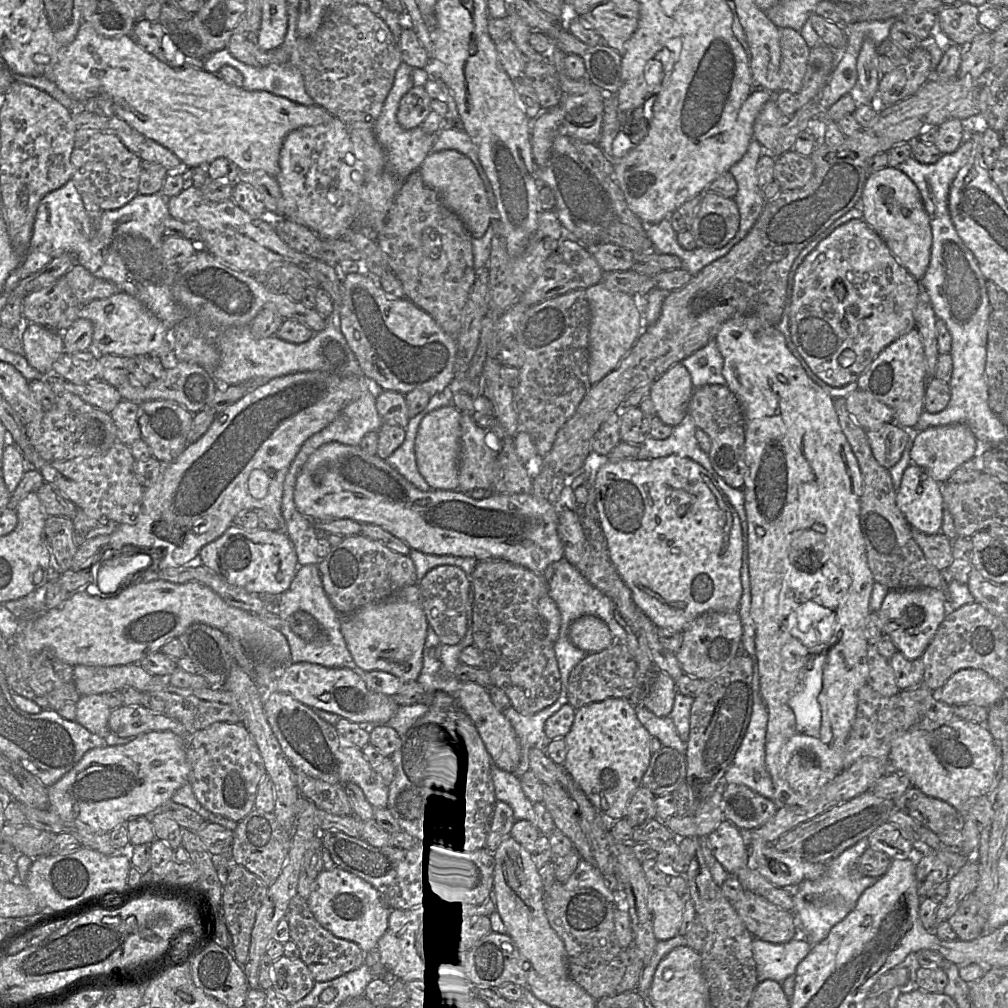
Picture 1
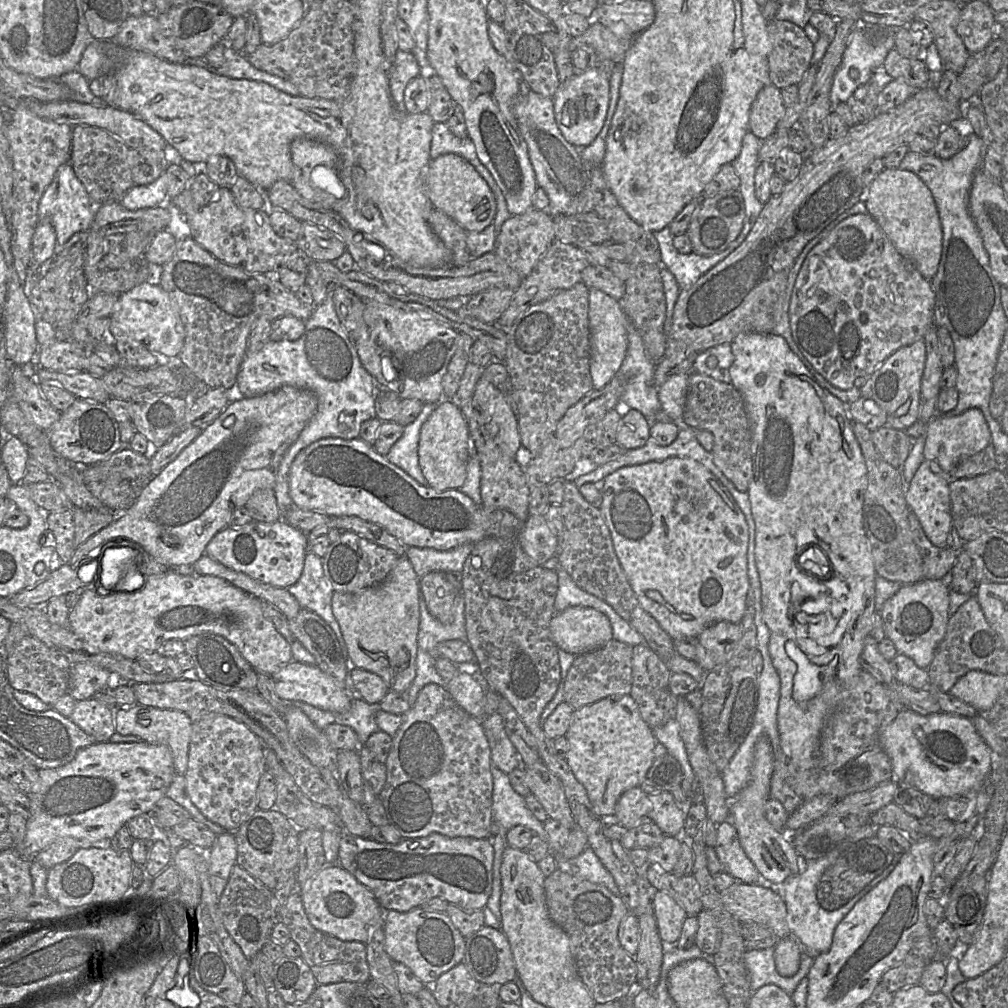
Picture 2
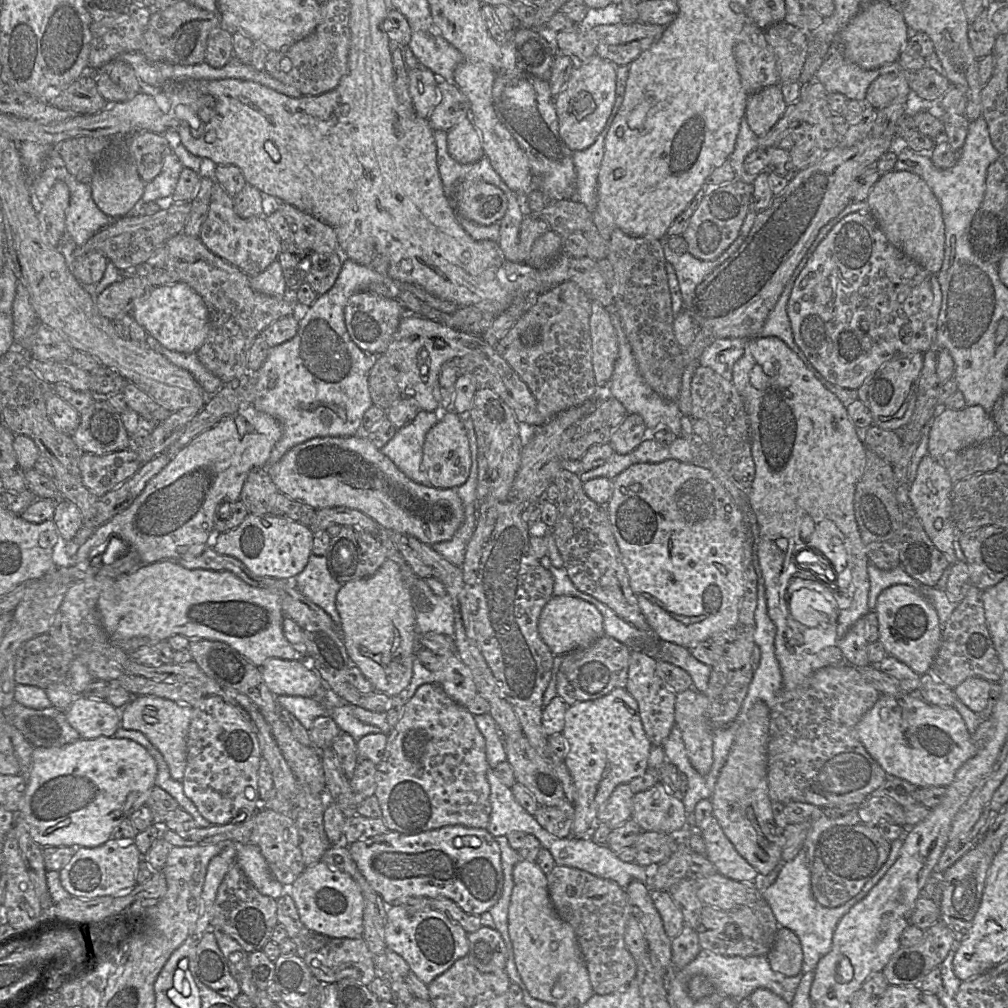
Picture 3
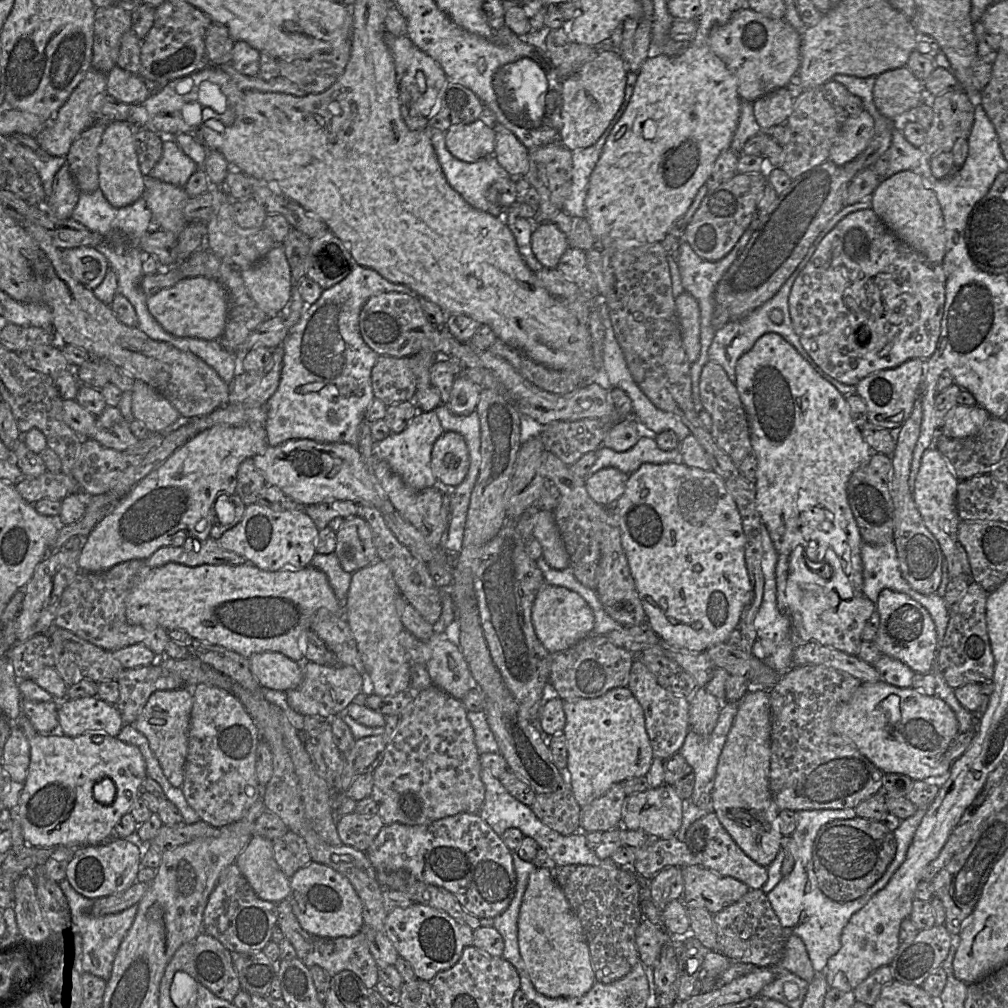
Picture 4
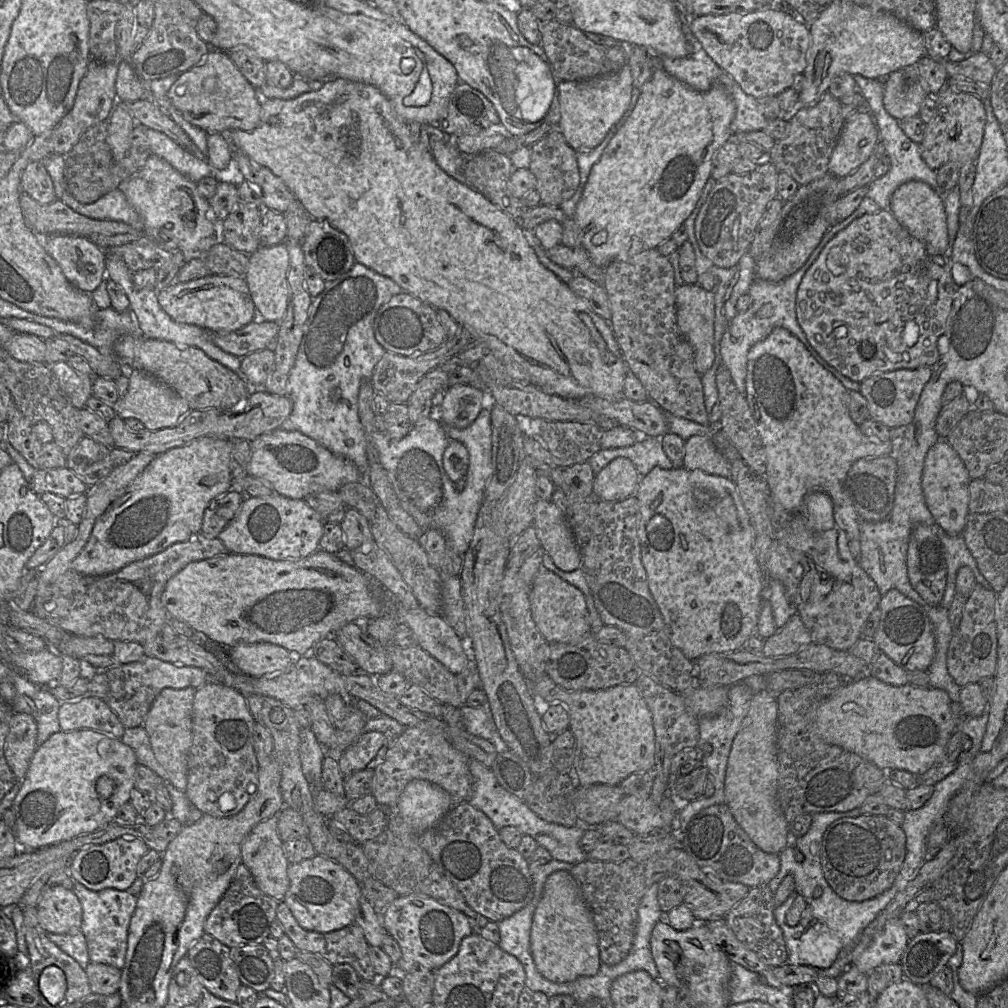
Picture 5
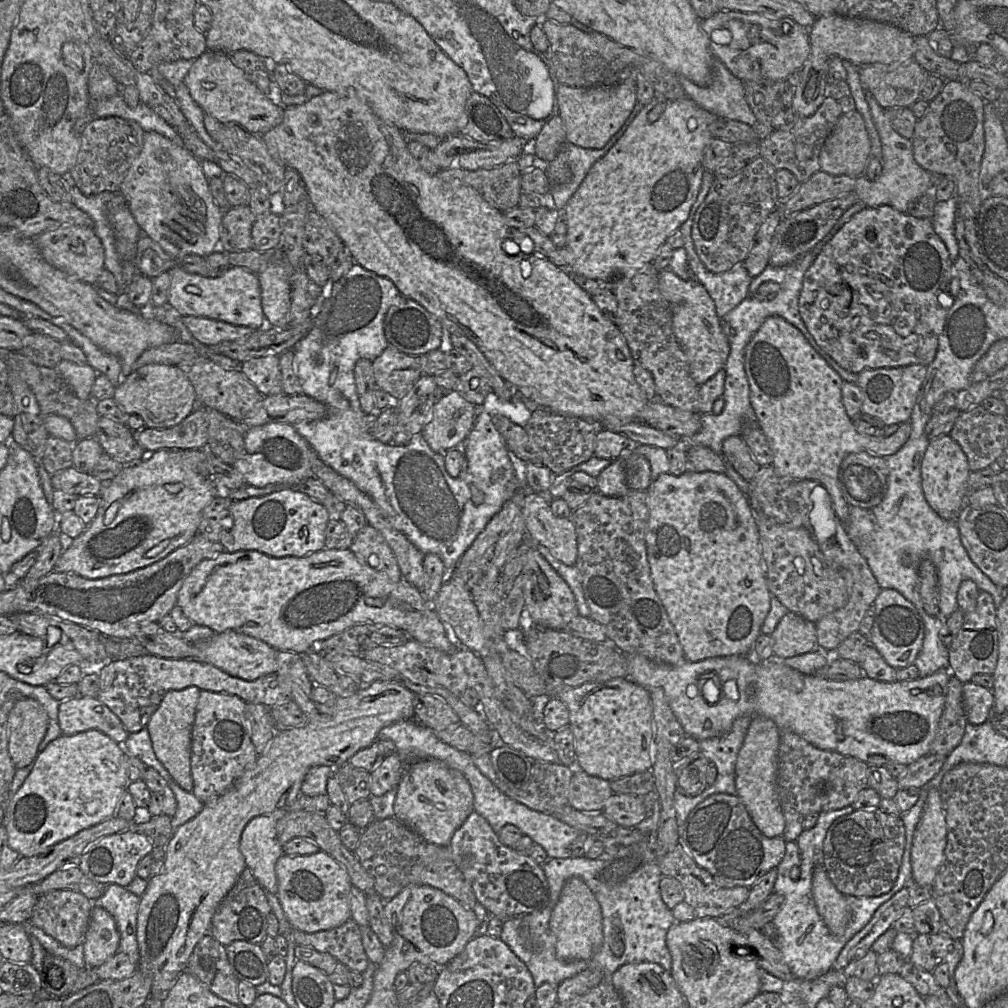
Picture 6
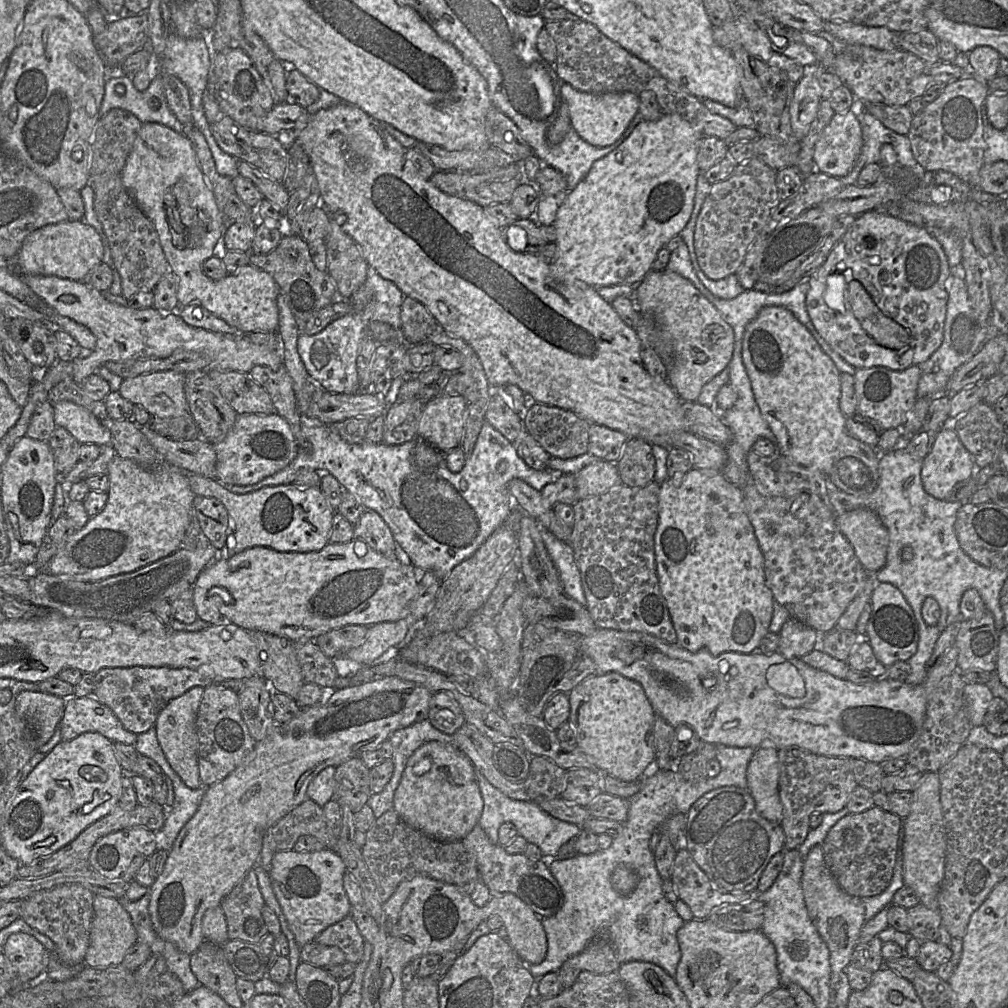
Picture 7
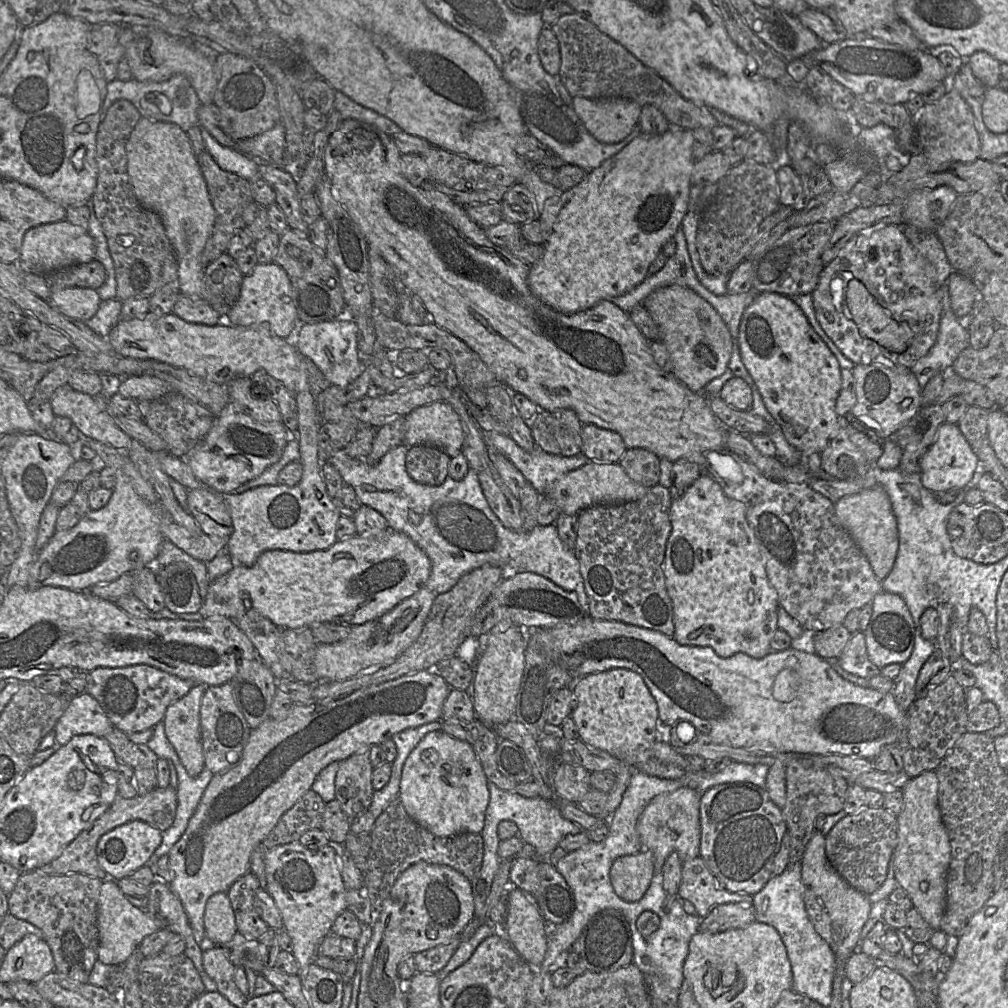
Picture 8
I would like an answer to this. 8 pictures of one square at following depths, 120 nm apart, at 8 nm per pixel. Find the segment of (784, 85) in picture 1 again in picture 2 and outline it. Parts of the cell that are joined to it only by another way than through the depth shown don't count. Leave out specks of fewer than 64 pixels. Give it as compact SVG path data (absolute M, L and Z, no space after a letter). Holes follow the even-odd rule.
M771 20L768 33L772 43L770 82L780 90L798 85L811 66L813 43L802 28L786 20Z

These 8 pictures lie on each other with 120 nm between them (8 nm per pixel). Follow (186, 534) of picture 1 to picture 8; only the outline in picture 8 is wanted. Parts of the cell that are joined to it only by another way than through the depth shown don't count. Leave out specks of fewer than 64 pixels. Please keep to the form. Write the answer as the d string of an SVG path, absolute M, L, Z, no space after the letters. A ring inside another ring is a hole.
M86 436L80 446L94 450L105 467L116 470L116 485L108 503L99 510L90 510L71 529L55 531L46 545L37 553L29 571L27 586L44 586L86 591L94 585L109 583L125 573L146 566L154 566L164 539L161 525L166 517L160 506L143 500L135 491L129 477L123 472L125 451Z

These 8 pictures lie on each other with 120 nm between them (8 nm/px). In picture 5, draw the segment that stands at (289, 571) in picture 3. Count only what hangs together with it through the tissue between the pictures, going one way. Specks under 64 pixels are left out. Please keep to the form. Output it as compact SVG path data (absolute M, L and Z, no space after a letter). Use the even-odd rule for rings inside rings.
M273 493L266 497L246 497L231 522L217 536L230 553L258 555L272 560L303 559L319 549L324 522L303 499Z

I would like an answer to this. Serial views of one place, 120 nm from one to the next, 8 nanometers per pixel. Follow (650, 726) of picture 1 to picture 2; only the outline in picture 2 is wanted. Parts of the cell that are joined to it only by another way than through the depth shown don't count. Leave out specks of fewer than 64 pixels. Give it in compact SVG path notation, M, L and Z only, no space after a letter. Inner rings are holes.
M670 719L663 726L653 728L652 732L656 740L666 747L667 752L678 760L684 777L692 782L693 790L697 790L698 781L688 759L685 744L680 736L678 722L675 719Z

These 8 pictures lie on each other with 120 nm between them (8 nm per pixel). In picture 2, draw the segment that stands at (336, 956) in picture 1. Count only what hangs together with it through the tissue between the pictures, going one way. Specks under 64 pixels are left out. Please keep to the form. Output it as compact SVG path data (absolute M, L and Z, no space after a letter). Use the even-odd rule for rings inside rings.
M301 890L292 893L278 908L278 921L284 923L291 939L300 947L301 957L310 967L317 985L338 982L357 982L367 984L371 979L366 956L366 944L359 941L343 941L316 929L309 921L304 910Z

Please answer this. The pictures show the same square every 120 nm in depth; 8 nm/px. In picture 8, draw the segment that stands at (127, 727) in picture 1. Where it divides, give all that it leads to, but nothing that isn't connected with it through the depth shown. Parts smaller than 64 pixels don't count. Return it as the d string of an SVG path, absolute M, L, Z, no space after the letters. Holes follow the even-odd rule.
M195 684L185 696L167 708L163 718L166 736L190 777L198 776L205 767L200 730L200 705L205 688L202 684Z

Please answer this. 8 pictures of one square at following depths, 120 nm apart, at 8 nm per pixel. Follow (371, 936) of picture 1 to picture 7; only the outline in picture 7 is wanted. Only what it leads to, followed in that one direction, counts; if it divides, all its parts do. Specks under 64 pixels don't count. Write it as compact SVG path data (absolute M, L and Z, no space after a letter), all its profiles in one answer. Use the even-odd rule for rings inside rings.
M324 848L316 852L276 851L269 870L273 891L286 917L289 929L300 948L313 941L323 930L350 915L352 906L343 885L346 866L337 852Z

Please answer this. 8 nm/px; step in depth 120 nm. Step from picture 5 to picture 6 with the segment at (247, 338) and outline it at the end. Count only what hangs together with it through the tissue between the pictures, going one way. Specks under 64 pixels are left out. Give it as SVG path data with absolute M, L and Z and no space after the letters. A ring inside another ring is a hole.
M186 315L182 316L182 320L193 337L204 345L234 341L249 336L254 331L250 327L200 316Z

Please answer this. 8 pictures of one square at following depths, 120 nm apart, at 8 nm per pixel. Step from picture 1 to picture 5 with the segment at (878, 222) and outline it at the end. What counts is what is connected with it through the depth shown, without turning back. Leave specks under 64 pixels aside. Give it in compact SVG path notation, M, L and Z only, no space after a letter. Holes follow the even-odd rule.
M908 181L899 186L891 197L889 210L898 222L918 240L929 247L931 254L943 255L949 245L944 202L938 192L922 181Z

